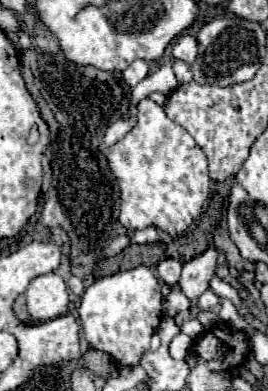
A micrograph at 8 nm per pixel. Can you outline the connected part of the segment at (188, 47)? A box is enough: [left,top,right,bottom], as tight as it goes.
[172,35,196,65]

